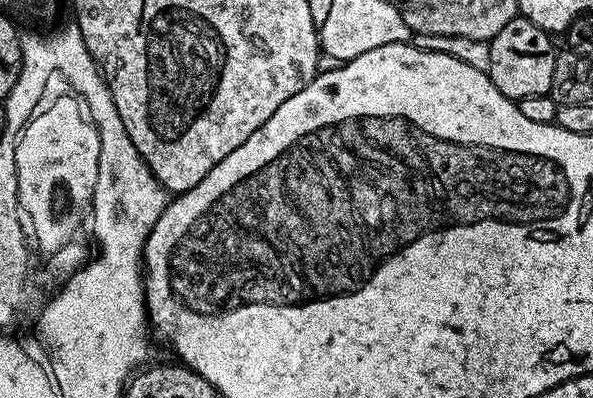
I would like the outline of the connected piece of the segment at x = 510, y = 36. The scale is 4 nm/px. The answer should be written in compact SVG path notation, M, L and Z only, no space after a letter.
M518 16L489 39L491 64L488 76L495 88L503 92L503 96L519 100L523 96L543 96L552 91L559 50L558 47L553 47L553 42L549 38L552 38L550 31Z

